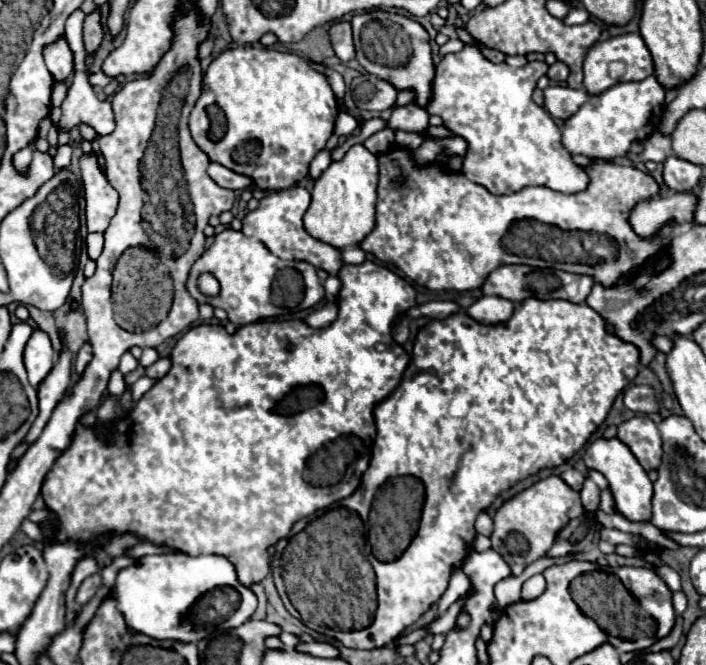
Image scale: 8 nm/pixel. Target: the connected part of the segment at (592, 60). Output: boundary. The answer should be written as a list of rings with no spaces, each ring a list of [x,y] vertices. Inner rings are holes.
[[[621,34],[621,36],[613,36],[609,40],[603,40],[603,42],[597,42],[595,46],[591,46],[591,50],[587,52],[587,58],[583,62],[583,84],[585,84],[585,90],[589,94],[599,94],[607,88],[611,88],[615,84],[615,80],[620,81],[623,76],[623,82],[637,82],[637,80],[645,80],[647,76],[655,74],[655,66],[653,66],[653,58],[651,58],[651,52],[647,50],[643,38],[639,34]],[[615,60],[621,60],[625,62],[625,74],[623,66],[609,66],[611,62]]]

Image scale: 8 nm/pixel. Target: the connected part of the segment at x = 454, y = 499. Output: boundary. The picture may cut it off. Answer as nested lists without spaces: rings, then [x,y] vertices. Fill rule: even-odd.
[[[527,298],[523,300],[513,316],[507,320],[507,322],[501,322],[501,324],[493,324],[493,326],[487,326],[487,324],[479,324],[475,322],[465,310],[459,310],[443,320],[433,320],[427,330],[423,330],[417,340],[421,342],[415,342],[415,348],[413,348],[413,360],[411,364],[407,366],[405,374],[403,374],[403,380],[399,384],[399,388],[387,396],[377,408],[375,408],[375,422],[377,422],[377,438],[375,438],[375,446],[373,446],[373,458],[371,458],[371,464],[369,464],[369,470],[367,474],[363,474],[363,482],[361,482],[361,488],[351,496],[351,498],[345,498],[341,500],[341,504],[345,508],[351,508],[355,510],[361,519],[368,526],[369,508],[371,508],[371,500],[377,492],[377,488],[391,476],[403,476],[403,474],[413,474],[417,478],[421,478],[425,482],[425,490],[427,490],[427,500],[425,500],[425,506],[423,506],[423,518],[421,518],[421,526],[419,526],[419,532],[417,536],[413,538],[413,542],[409,544],[409,548],[403,552],[401,558],[397,558],[395,562],[383,562],[377,560],[371,552],[370,544],[367,542],[365,545],[365,554],[370,560],[376,576],[376,590],[377,590],[377,614],[373,618],[373,622],[363,628],[363,630],[349,630],[349,632],[341,632],[341,630],[333,630],[333,628],[327,628],[327,626],[319,626],[317,630],[329,638],[337,638],[339,642],[343,642],[343,646],[347,648],[381,648],[381,646],[387,646],[387,644],[393,644],[397,640],[397,636],[409,628],[411,624],[415,624],[419,620],[419,616],[433,604],[439,602],[439,598],[443,596],[443,592],[447,590],[447,584],[449,584],[449,578],[453,574],[453,570],[461,568],[465,556],[473,550],[473,538],[475,538],[475,528],[473,528],[473,522],[477,518],[477,514],[481,510],[487,510],[491,506],[491,502],[497,498],[497,494],[509,486],[513,486],[515,482],[527,478],[529,474],[535,474],[539,472],[541,468],[555,468],[555,466],[561,466],[563,462],[567,462],[569,458],[573,458],[573,454],[583,448],[587,444],[587,440],[591,438],[591,434],[605,422],[611,406],[613,406],[613,400],[619,396],[621,390],[625,390],[637,376],[639,372],[639,362],[641,362],[641,356],[639,356],[639,350],[637,346],[621,340],[617,334],[609,334],[607,332],[607,320],[597,314],[591,306],[587,304],[575,304],[575,302],[567,302],[567,300],[537,300],[537,298]]]

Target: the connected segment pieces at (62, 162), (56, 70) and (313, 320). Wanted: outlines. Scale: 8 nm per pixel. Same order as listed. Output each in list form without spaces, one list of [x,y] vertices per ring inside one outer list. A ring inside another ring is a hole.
[[[69,144],[59,146],[57,156],[55,156],[55,168],[57,168],[57,170],[69,168],[69,162],[71,162],[71,146],[69,146]]]
[[[65,36],[57,38],[53,44],[45,46],[43,50],[45,64],[55,80],[65,80],[73,72],[73,52],[65,40]]]
[[[327,302],[325,306],[321,306],[319,310],[313,310],[307,318],[305,324],[311,328],[325,328],[329,326],[333,320],[337,318],[337,304],[335,302]]]

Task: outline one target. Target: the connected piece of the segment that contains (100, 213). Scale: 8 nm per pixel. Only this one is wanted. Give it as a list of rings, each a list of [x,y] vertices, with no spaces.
[[[89,152],[79,158],[79,170],[81,180],[85,188],[85,216],[87,216],[87,228],[89,232],[105,232],[111,218],[117,212],[119,194],[117,190],[107,182],[99,162],[97,154]]]

